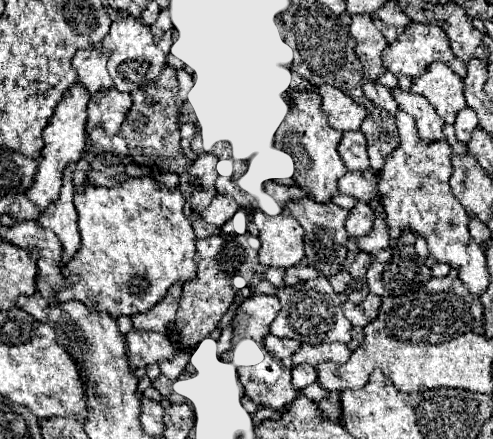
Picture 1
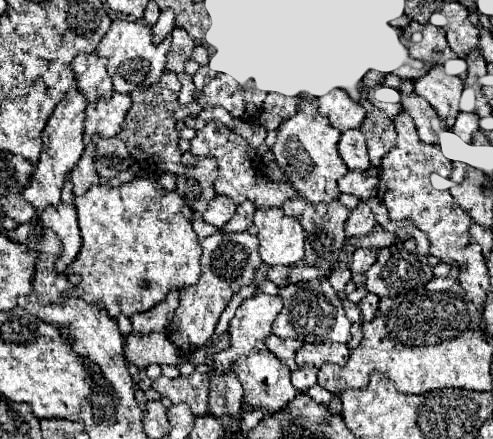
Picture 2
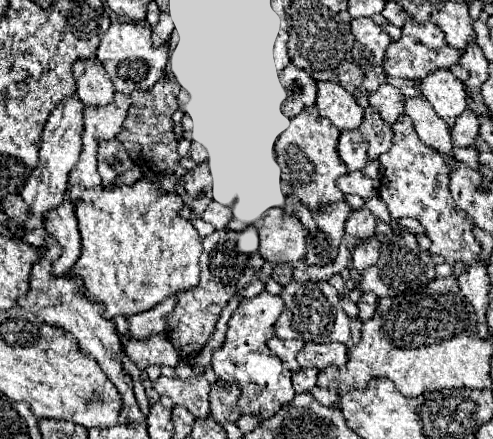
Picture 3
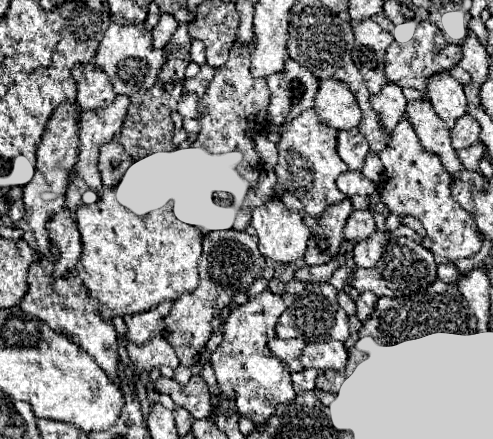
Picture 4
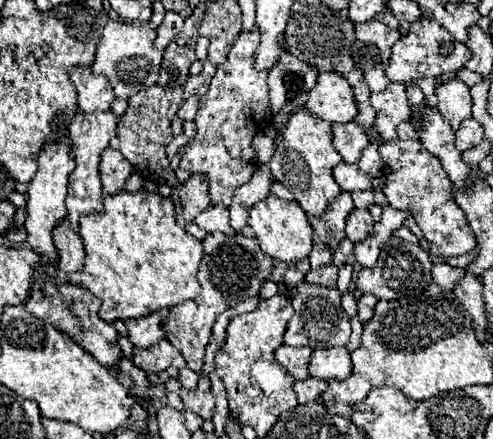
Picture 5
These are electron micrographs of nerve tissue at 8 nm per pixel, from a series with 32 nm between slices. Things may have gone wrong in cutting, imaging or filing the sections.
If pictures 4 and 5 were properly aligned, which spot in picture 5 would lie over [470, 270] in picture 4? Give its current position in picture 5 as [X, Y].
[462, 270]

